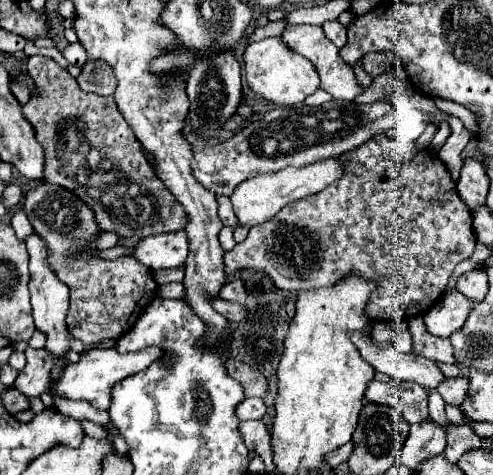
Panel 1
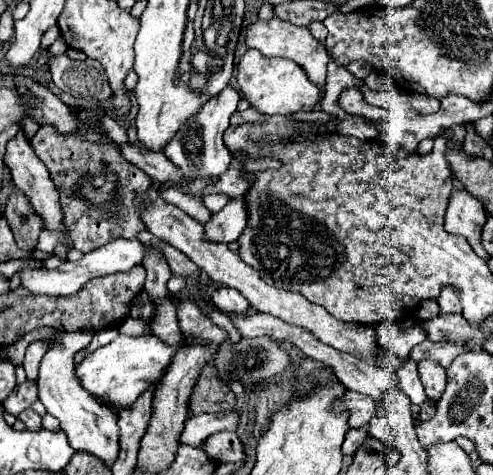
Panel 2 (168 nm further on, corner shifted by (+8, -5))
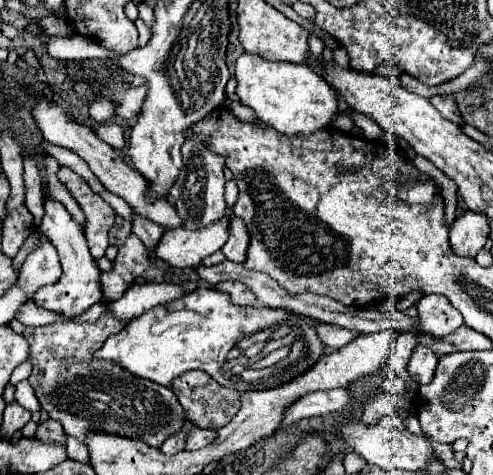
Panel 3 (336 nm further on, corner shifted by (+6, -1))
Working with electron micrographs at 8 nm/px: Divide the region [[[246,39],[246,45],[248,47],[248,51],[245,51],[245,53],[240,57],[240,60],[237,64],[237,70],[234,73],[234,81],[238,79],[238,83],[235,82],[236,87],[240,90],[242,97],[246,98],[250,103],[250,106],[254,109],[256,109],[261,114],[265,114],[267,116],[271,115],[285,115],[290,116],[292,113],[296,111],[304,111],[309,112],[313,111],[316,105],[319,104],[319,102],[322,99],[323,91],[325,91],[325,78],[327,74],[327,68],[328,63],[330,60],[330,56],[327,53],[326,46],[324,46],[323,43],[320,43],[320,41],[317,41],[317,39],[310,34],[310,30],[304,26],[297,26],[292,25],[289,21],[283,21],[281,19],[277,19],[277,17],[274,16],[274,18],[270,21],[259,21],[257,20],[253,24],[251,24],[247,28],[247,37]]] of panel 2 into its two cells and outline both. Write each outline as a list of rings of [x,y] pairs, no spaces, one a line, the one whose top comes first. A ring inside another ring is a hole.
[[[274,18],[270,21],[257,20],[247,28],[246,45],[256,49],[264,57],[285,58],[295,61],[308,75],[308,78],[325,91],[325,78],[327,74],[330,56],[326,46],[310,34],[310,30],[304,26],[292,25],[289,21]]]
[[[248,48],[248,51],[240,57],[234,73],[236,87],[242,97],[246,98],[250,106],[261,114],[290,116],[296,111],[313,111],[322,99],[323,91],[315,85],[308,75],[295,61],[285,58],[264,57],[256,49]]]

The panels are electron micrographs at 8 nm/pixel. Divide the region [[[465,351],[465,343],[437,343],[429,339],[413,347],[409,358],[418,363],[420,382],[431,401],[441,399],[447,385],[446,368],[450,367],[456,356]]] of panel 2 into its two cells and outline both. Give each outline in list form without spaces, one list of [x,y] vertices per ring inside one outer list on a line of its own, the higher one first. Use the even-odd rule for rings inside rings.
[[[425,339],[423,343],[414,346],[409,358],[412,358],[416,363],[421,361],[431,360],[439,363],[440,366],[448,368],[452,364],[452,361],[456,359],[456,356],[465,353],[467,348],[465,343],[461,342],[433,342],[429,339]]]
[[[425,360],[418,364],[418,374],[429,399],[433,402],[441,399],[447,385],[446,368],[436,361]]]

